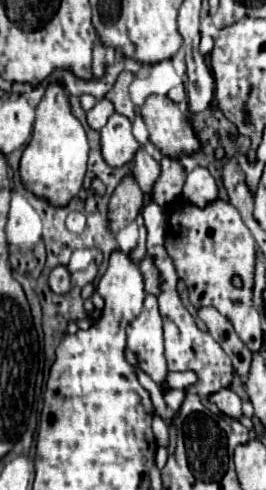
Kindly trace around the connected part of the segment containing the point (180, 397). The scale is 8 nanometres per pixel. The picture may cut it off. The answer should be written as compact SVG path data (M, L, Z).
M166 390L166 392L164 392L164 402L166 402L168 408L178 410L180 404L184 402L184 392L182 392L182 390Z

